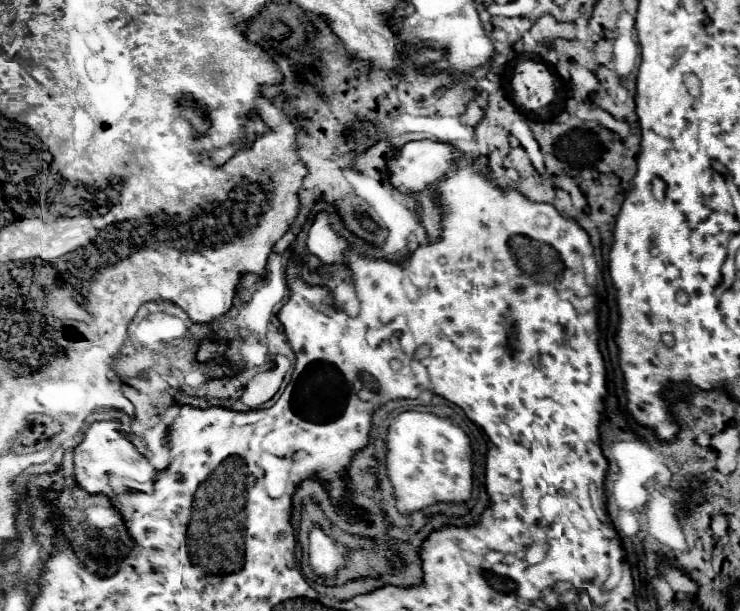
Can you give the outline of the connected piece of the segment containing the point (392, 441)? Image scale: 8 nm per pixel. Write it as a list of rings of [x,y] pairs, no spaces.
[[[417,410],[401,412],[389,424],[385,446],[385,470],[393,486],[395,508],[401,514],[419,512],[437,502],[461,504],[471,498],[471,440],[451,418]]]

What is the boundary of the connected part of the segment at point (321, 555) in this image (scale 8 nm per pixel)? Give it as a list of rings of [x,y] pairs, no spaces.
[[[313,526],[311,532],[309,532],[309,566],[311,570],[319,576],[319,578],[331,578],[339,572],[339,568],[343,568],[347,564],[347,558],[345,555],[348,554],[349,549],[339,542],[335,542],[329,534],[323,532],[321,526]]]

